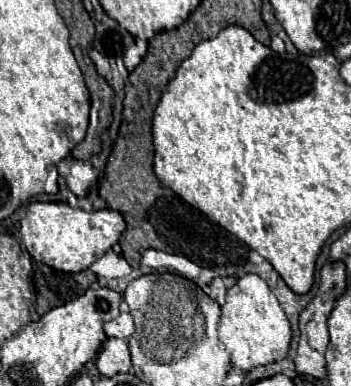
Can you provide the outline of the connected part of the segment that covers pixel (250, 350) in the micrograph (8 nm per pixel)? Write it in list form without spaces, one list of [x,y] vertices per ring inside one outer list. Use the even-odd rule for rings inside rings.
[[[258,274],[242,276],[226,294],[222,318],[218,326],[220,342],[232,356],[232,364],[240,370],[252,370],[286,358],[290,348],[290,322],[268,284]]]

